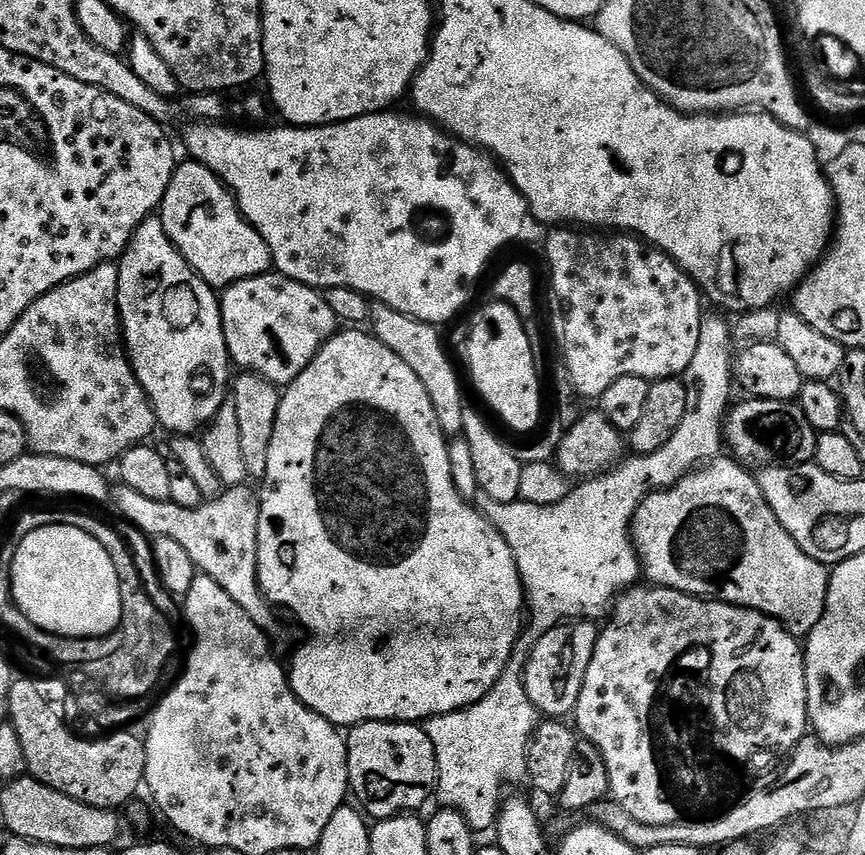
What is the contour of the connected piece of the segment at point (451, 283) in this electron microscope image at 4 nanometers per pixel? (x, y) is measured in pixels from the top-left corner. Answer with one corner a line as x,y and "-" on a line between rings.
385,110
341,124
323,124
321,128
283,126
268,128
265,132
239,132
236,128
227,128
224,122
196,122
187,130
184,142
187,155
206,166
235,196
240,212
266,242
275,271
281,276
289,276
294,282
302,282
317,290
349,288
361,292
369,301
390,306
410,318
444,326
447,320
454,319
467,306
472,296
472,287
483,274
484,267
491,262
492,255
523,234
524,223
530,220
530,213
524,195
514,187
504,169
491,155
485,154
479,147
457,140
431,120
411,115
399,116
396,110

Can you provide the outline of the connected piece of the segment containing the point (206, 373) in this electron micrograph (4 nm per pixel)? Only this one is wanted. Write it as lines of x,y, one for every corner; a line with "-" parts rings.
158,216
148,217
140,224
138,230
132,235
131,241
127,246
127,250
123,253
118,261
120,273
118,274
118,290
116,291
116,305
120,307
120,322
122,325
122,343
127,349
128,359
132,363
133,372
138,382
144,387
154,411
156,419
161,429
165,428
168,434
177,436
191,436
199,433
201,429
212,423
214,417
218,414
218,410
223,406
225,400
230,396
230,376
228,380
228,368
230,369
230,361
228,359
228,347
226,346
226,338
222,330
222,314
220,313
220,296
217,289
204,281
193,270
190,265
182,258
182,254
170,242
169,235
166,234
165,226

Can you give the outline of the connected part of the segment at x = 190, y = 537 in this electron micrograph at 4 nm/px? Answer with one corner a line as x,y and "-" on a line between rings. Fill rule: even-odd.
123,486
117,487
117,489
117,492
116,489
114,492
114,500
116,496
116,504
120,507
121,514
134,527
141,528
148,535
148,538
157,536
174,538
174,542
178,542
178,546
182,546
182,550
186,550
186,554
190,554
196,569
203,575
214,578
214,582
218,582
218,586
222,586
222,590
226,590
226,594
230,594
230,598
234,598
234,602
238,602
238,606
242,606
242,610
246,610
246,614
250,614
252,621
265,634
272,634
276,628
277,609
265,599
264,593
260,589
258,576
260,497
255,491
251,492
248,486
230,488
221,491
216,499
209,499
199,508
187,508
171,502
154,502
151,498
145,498
143,494
134,494
134,490

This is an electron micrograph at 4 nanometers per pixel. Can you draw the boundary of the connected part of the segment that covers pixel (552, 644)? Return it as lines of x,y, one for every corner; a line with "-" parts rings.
565,622
556,625
536,643
526,662
524,681
526,694
530,694
530,702
534,702
537,712
548,718
564,718
567,712
568,715
575,713
590,658
594,658
597,635
595,623

